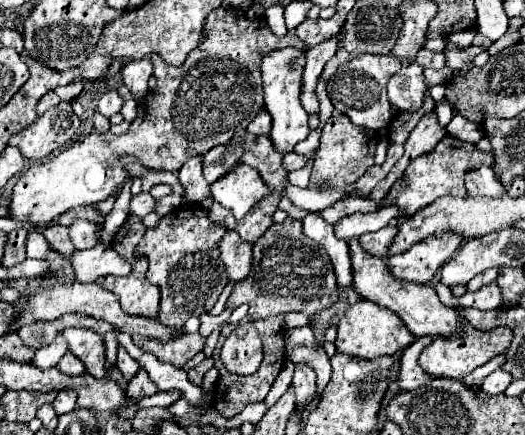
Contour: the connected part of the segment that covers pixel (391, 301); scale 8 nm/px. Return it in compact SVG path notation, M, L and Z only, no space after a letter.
M351 239L349 251L351 251L351 263L353 263L353 289L363 299L369 299L381 307L395 311L417 339L421 339L421 337L431 337L431 339L461 337L463 323L459 321L457 309L445 307L431 285L417 285L417 283L393 279L387 271L385 261L363 251L357 239Z

